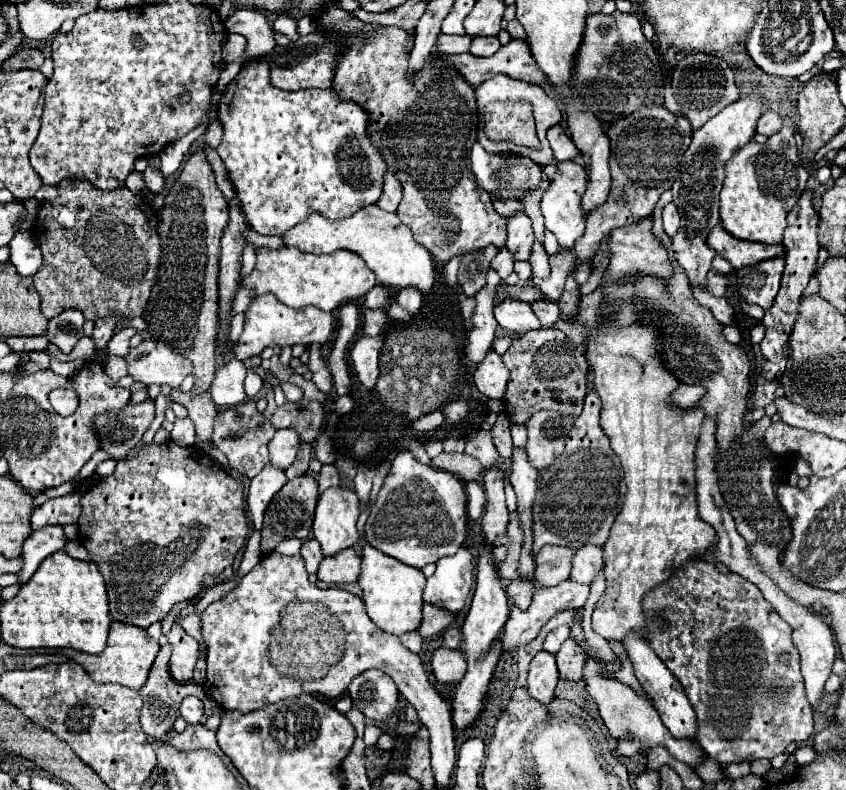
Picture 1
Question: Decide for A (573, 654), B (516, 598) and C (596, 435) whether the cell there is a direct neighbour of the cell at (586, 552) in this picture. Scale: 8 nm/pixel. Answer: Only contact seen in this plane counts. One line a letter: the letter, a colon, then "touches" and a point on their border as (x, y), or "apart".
A: apart
B: apart
C: touches (588, 544)

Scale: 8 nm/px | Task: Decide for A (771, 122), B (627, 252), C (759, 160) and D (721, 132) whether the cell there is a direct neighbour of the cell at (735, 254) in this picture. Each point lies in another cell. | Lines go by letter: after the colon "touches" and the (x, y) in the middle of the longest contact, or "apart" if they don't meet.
A: apart
B: apart
C: touches (747, 240)
D: touches (707, 241)

